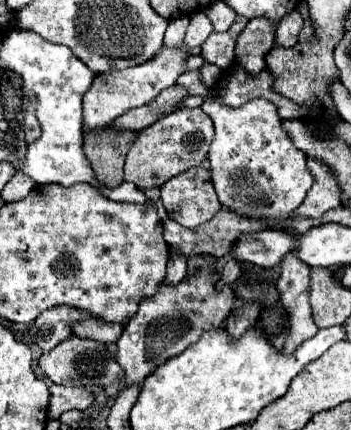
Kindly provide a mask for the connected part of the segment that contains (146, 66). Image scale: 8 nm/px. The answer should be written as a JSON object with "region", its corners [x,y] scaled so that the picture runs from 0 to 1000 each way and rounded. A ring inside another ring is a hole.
{"region":[[[464,109],[453,119],[453,128],[442,128],[442,137],[430,137],[419,147],[402,147],[390,156],[368,156],[350,165],[316,165],[316,170],[271,174],[271,193],[259,193],[259,202],[236,221],[236,281],[242,281],[242,291],[254,300],[311,291],[316,281],[328,281],[356,258],[425,240],[464,207],[499,198],[499,184],[521,170],[521,142],[533,128],[538,123],[521,114]]]}

